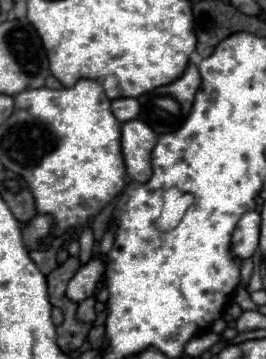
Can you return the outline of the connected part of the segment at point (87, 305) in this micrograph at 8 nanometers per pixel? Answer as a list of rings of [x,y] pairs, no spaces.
[[[90,296],[78,304],[78,320],[82,320],[82,322],[94,322],[96,320],[94,302],[96,302],[96,298]]]

